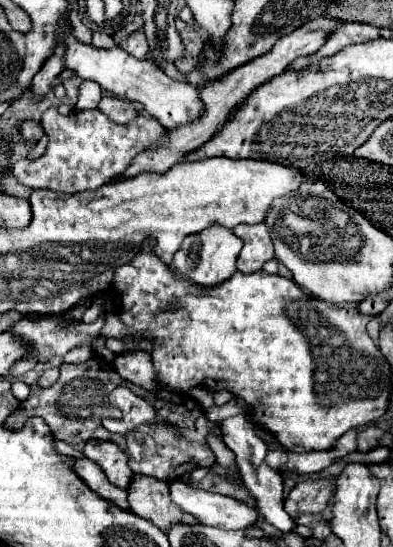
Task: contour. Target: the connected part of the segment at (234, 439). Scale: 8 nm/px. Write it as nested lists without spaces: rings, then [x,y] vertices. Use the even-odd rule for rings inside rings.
[[[225,419],[221,423],[221,431],[223,431],[223,441],[225,445],[235,453],[237,457],[237,465],[239,465],[239,471],[243,475],[243,481],[245,481],[245,487],[249,491],[249,495],[253,497],[255,501],[255,507],[257,511],[265,517],[267,523],[275,525],[277,529],[281,531],[291,531],[295,527],[295,521],[287,515],[287,511],[283,509],[283,477],[279,471],[267,467],[263,463],[265,455],[267,455],[267,445],[255,435],[255,427],[249,419]]]

